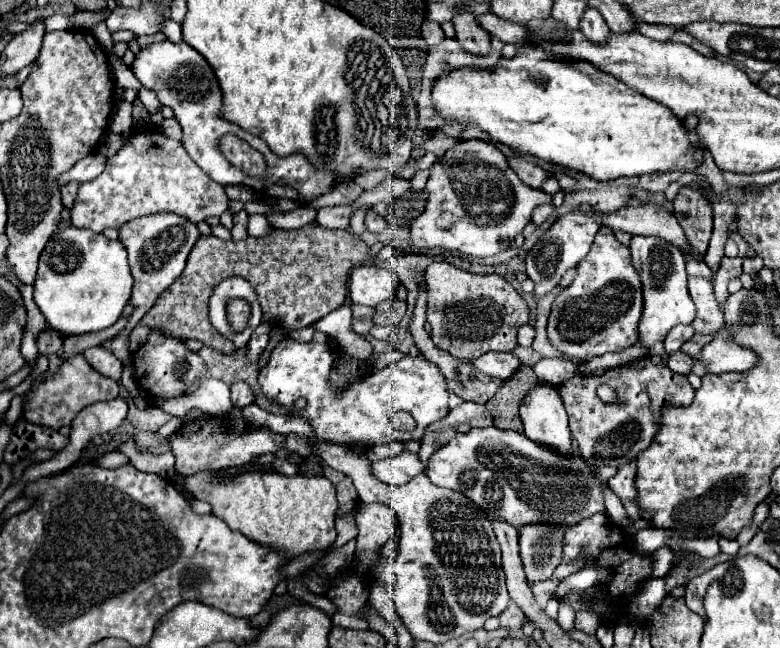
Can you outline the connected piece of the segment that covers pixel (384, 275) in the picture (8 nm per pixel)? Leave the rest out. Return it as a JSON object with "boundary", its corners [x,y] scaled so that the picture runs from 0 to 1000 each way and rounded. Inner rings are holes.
{"boundary":[[[456,410],[449,420],[446,457],[451,469],[485,472],[505,457],[510,426],[490,410]]]}

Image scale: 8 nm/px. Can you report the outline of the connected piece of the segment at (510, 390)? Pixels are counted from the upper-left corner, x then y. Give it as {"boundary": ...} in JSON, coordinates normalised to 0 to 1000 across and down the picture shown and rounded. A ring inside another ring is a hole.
{"boundary":[[[669,562],[651,586],[646,586],[638,599],[638,605],[633,608],[631,617],[626,617],[623,630],[626,636],[631,636],[636,660],[651,660],[651,664],[662,664],[669,667],[672,654],[664,642],[664,630],[667,630],[667,617],[672,614],[672,605],[677,605],[677,599],[682,599],[682,593],[687,593],[690,583],[682,571],[682,565]]]}

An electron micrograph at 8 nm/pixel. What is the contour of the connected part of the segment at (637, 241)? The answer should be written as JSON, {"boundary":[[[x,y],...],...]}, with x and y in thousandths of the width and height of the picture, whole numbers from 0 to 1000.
{"boundary":[[[810,364],[808,373],[810,407],[823,432],[823,454],[826,454],[826,478],[818,500],[818,528],[828,537],[828,549],[854,549],[851,522],[867,500],[885,500],[890,488],[890,469],[879,444],[879,414],[877,395],[854,370],[844,364]]]}

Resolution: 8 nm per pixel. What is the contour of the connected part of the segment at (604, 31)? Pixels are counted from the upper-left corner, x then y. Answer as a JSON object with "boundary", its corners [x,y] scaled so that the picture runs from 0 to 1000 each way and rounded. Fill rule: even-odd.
{"boundary":[[[754,12],[754,19],[749,19],[749,25],[744,31],[744,46],[749,49],[749,56],[754,62],[759,62],[764,68],[777,65],[779,56],[782,56],[779,37],[774,37],[774,28],[762,12]]]}

